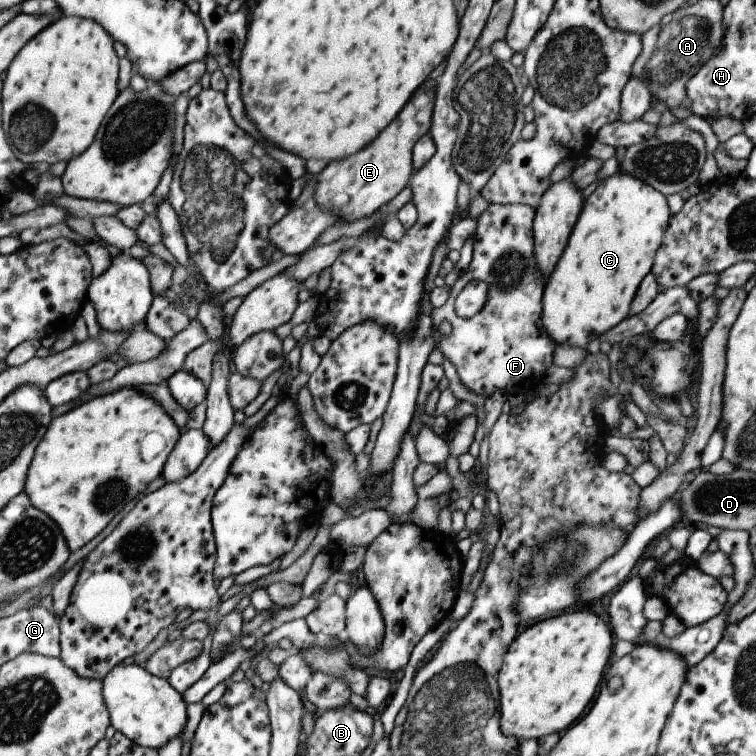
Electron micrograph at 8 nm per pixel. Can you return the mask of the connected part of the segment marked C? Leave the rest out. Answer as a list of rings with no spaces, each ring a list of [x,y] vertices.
[[[615,172],[587,198],[572,226],[557,264],[544,282],[540,319],[555,345],[585,346],[628,316],[628,308],[661,244],[669,208],[665,197],[647,183]]]

